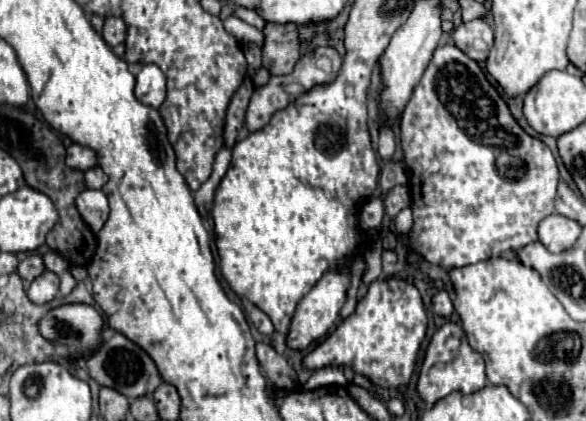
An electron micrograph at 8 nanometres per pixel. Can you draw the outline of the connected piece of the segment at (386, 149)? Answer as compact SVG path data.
M383 125L381 127L381 133L379 133L379 155L385 159L385 161L391 161L393 159L393 151L395 151L395 137L393 137L393 131Z

